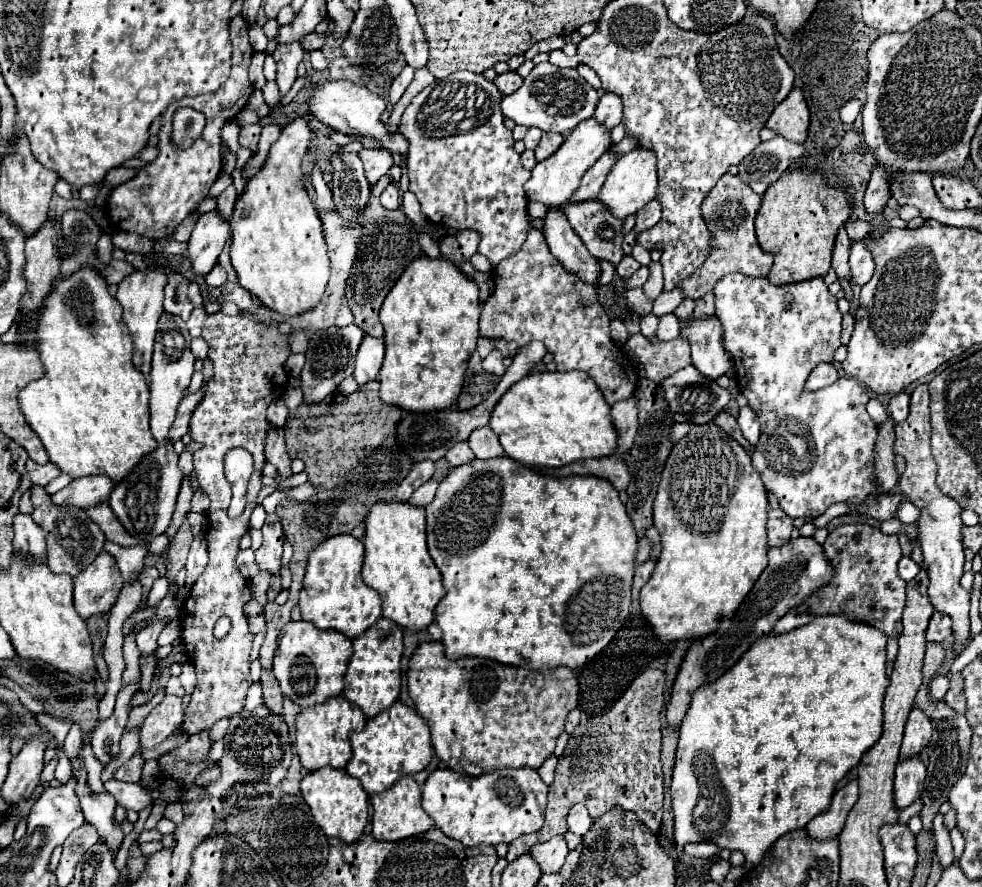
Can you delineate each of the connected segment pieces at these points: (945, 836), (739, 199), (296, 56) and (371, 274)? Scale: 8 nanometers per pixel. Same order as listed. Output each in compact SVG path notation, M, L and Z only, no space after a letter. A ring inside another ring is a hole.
M937 812L937 816L933 818L933 836L935 836L935 852L939 856L939 862L943 868L951 866L955 862L953 858L953 848L951 848L951 838L949 838L949 830L943 824L943 814Z
M733 174L721 176L721 180L715 184L715 188L709 192L709 196L703 202L703 218L707 220L707 228L713 234L713 250L711 256L705 260L705 264L691 276L685 278L679 288L683 288L687 298L701 298L703 294L711 292L717 284L717 280L725 274L745 274L745 276L767 276L773 266L773 256L759 248L759 242L755 238L755 214L759 210L761 196L757 196L745 182L741 182Z
M279 44L273 52L273 58L277 62L277 84L281 90L281 96L287 94L287 90L293 86L297 78L297 66L303 60L303 48L299 44Z
M383 176L373 188L371 188L371 202L367 204L367 210L359 216L361 224L361 240L359 240L359 260L353 268L353 274L349 278L347 286L347 306L351 308L355 316L355 324L363 328L369 336L383 336L383 326L377 318L381 302L385 300L387 292L395 284L395 280L401 276L405 266L421 254L421 248L417 244L417 228L415 224L405 216L405 212L399 210L385 210L379 204L379 194L385 190L385 186L391 182L389 176Z

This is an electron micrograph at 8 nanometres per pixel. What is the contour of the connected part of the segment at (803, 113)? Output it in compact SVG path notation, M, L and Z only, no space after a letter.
M793 88L789 96L771 112L767 128L791 142L805 142L809 128L809 108L801 88Z

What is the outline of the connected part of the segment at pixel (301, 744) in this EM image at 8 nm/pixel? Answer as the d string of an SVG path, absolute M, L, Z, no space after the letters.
M333 696L325 704L315 704L313 708L303 708L297 714L295 720L295 730L297 730L297 740L295 748L301 758L301 764L305 770L317 770L321 766L331 764L333 768L345 768L345 764L351 758L351 744L349 744L349 734L357 732L365 726L367 718L357 708L357 704L345 700L343 696Z

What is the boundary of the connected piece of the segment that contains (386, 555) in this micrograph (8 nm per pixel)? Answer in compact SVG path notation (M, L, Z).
M377 502L369 508L365 518L365 562L363 562L363 580L367 586L375 588L383 600L383 616L397 622L409 630L425 630L433 622L433 610L437 602L445 596L443 576L433 564L427 544L425 544L425 508L413 506L409 502Z

